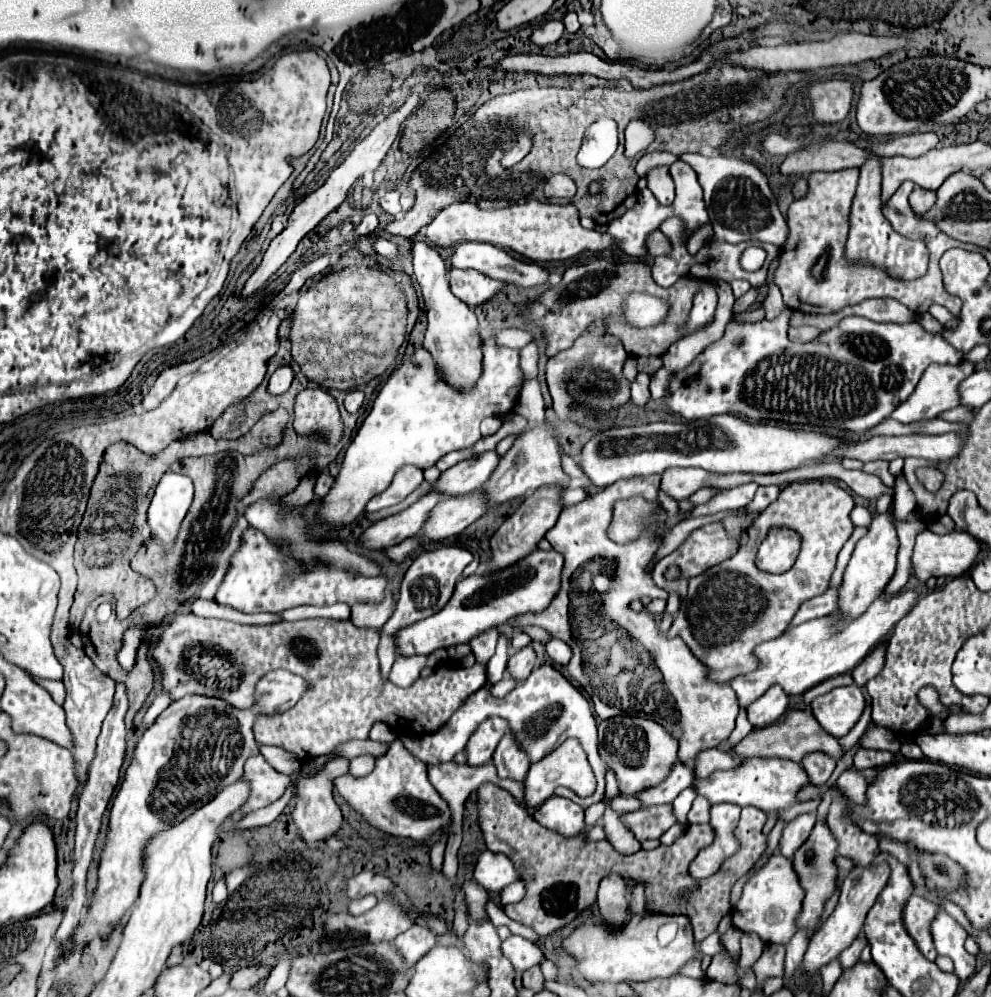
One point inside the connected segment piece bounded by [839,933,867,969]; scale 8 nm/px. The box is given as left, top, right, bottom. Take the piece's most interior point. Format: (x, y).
(850, 956)

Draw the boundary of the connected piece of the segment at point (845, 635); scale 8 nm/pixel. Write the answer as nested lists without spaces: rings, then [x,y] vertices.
[[[903,591],[891,599],[881,593],[879,599],[875,599],[875,603],[871,603],[871,607],[859,619],[839,623],[837,617],[829,615],[823,619],[801,623],[781,633],[777,639],[765,641],[755,647],[753,655],[759,663],[757,669],[729,679],[727,685],[737,693],[737,701],[741,707],[747,707],[755,699],[759,699],[773,685],[781,685],[787,695],[803,695],[811,687],[831,677],[853,671],[877,643],[883,643],[887,639],[887,633],[913,609],[917,599],[917,591]]]

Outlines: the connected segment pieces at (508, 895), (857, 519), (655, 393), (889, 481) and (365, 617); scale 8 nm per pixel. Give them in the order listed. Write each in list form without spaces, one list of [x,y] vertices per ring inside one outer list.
[[[515,881],[515,883],[509,883],[509,885],[505,887],[505,891],[499,893],[499,895],[501,895],[501,905],[519,903],[519,901],[523,899],[523,895],[525,895],[525,887],[523,887],[521,881]]]
[[[855,507],[851,513],[851,519],[853,519],[853,525],[857,525],[857,527],[869,527],[873,515],[865,507]]]
[[[660,368],[650,379],[650,393],[653,399],[662,398],[668,388],[671,374],[664,368]]]
[[[869,461],[869,463],[863,465],[863,471],[877,475],[887,487],[893,487],[893,485],[895,485],[895,477],[889,473],[887,465],[889,465],[887,461]]]
[[[387,587],[385,589],[385,601],[381,605],[375,605],[375,607],[355,605],[353,607],[353,623],[359,629],[377,629],[377,631],[381,631],[385,621],[391,617],[393,607],[395,607],[395,601],[393,601],[393,595]]]

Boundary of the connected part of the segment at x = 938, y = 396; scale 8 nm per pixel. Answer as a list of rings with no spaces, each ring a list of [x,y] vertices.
[[[961,361],[957,365],[939,365],[939,363],[931,363],[921,381],[917,383],[915,391],[911,393],[911,397],[907,401],[903,401],[893,413],[891,413],[891,419],[897,419],[901,423],[913,423],[913,421],[923,421],[923,419],[933,419],[937,417],[941,411],[947,411],[947,409],[953,409],[953,407],[959,407],[961,405],[961,395],[959,395],[959,383],[963,379],[967,379],[971,373],[975,371],[975,365],[969,363],[969,361]]]

